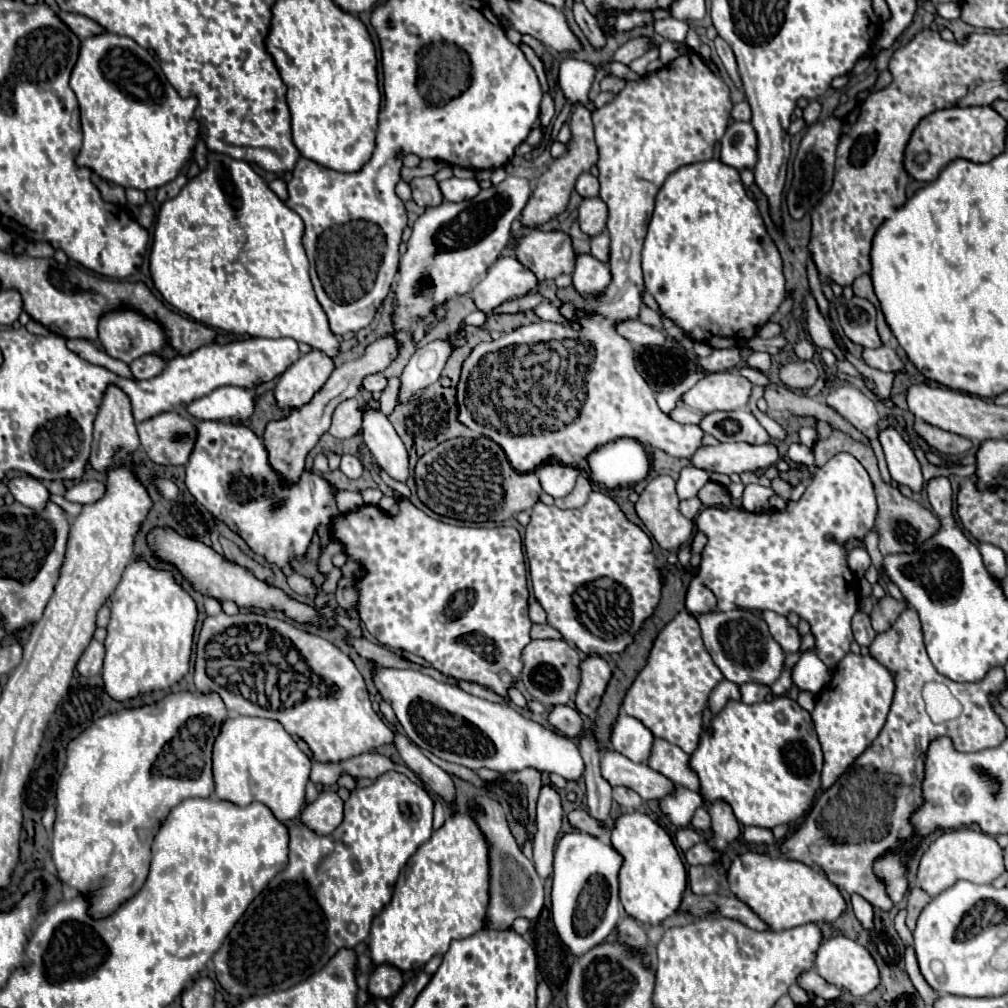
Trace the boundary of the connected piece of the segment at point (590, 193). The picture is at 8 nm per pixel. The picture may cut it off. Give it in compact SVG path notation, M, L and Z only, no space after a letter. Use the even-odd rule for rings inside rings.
M589 172L581 174L577 184L575 184L575 190L583 196L583 198L593 198L593 196L599 196L599 180L595 176L591 176Z

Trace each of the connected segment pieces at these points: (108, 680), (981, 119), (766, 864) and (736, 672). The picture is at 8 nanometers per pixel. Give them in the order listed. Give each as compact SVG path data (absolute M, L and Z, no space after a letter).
M133 560L111 596L111 620L103 660L105 692L117 702L127 702L175 686L189 670L195 622L195 600L175 578L167 570L153 568L143 560Z
M969 106L931 112L917 124L905 146L905 172L909 172L913 180L931 182L951 160L965 158L971 162L989 162L1005 150L1005 128L1007 122L993 108Z
M746 852L729 866L727 882L731 894L743 900L775 932L807 922L831 922L845 910L845 900L835 884L831 884L821 872L787 858Z
M737 608L731 612L701 614L697 622L701 626L707 652L711 654L711 658L727 680L735 684L745 684L753 680L759 684L773 684L779 678L785 654L781 652L781 646L771 638L767 624L759 614Z

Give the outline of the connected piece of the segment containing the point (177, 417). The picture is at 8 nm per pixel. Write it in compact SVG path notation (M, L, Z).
M163 412L137 424L141 446L155 464L187 464L195 444L195 424L179 412Z

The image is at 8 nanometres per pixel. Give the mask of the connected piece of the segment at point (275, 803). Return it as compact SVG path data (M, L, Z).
M229 716L227 720L223 720L221 732L217 734L217 740L213 744L213 780L215 780L215 796L219 800L229 800L237 806L263 802L273 810L277 820L289 822L297 818L297 814L301 814L303 810L309 770L311 770L311 760L299 750L299 746L285 732L281 722L257 716Z

